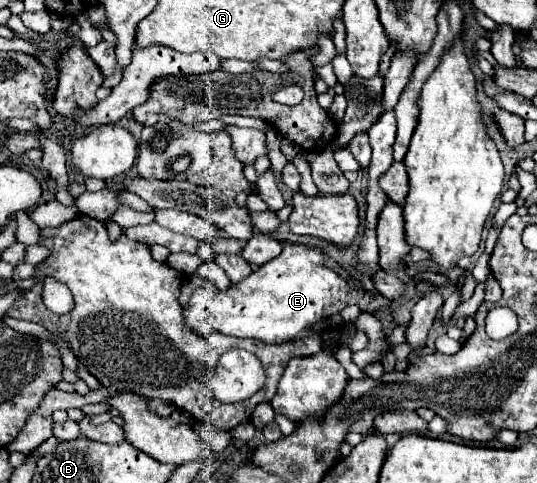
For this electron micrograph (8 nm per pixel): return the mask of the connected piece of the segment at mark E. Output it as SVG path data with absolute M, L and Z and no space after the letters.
M285 245L279 257L261 265L239 283L231 283L227 291L199 287L183 307L185 327L203 337L219 331L239 339L261 339L271 345L293 341L309 333L313 323L337 315L345 305L363 297L361 289L351 289L343 277L323 265L325 257L313 247Z

